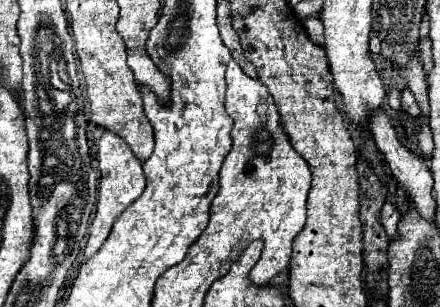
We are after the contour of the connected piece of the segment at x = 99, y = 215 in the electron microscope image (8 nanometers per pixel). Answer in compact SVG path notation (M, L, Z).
M104 130L100 142L98 142L98 162L100 162L100 190L98 190L98 208L96 208L96 216L90 224L90 236L88 236L88 244L84 250L84 260L92 258L104 244L104 240L108 238L114 220L128 208L130 202L134 202L146 186L146 178L142 172L142 162L134 156L134 152L130 150L130 146L114 132Z

